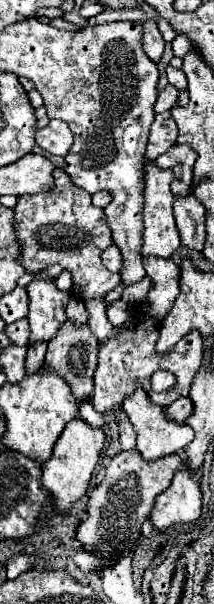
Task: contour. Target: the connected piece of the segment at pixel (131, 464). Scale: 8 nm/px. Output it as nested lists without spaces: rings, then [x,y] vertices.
[[[138,450],[116,454],[106,468],[104,480],[90,490],[86,514],[76,530],[76,540],[82,544],[82,548],[110,562],[116,562],[126,552],[132,552],[142,534],[142,524],[150,516],[154,498],[170,486],[174,472],[182,468],[182,464],[184,462],[178,454],[160,458],[156,462],[140,460]]]

